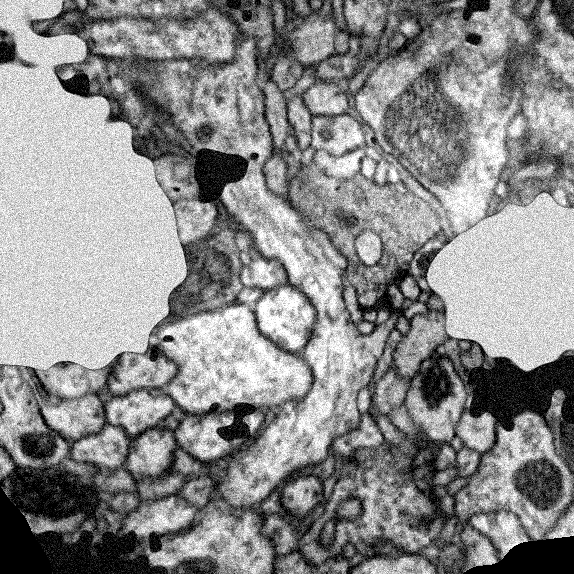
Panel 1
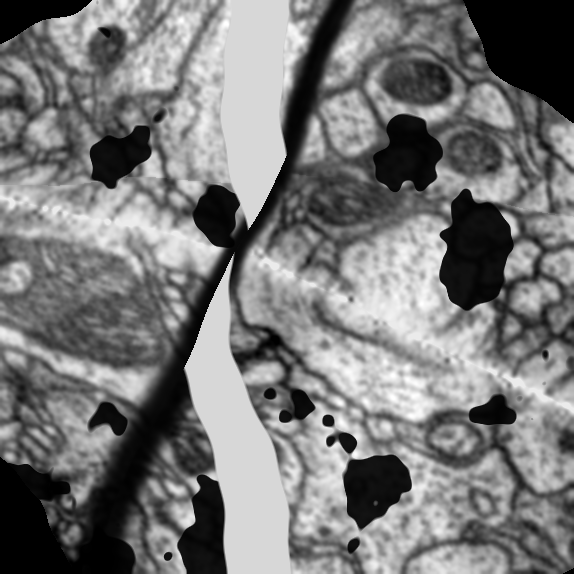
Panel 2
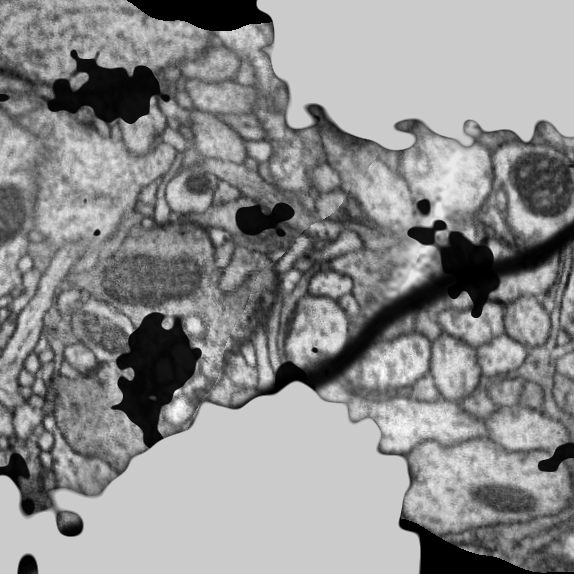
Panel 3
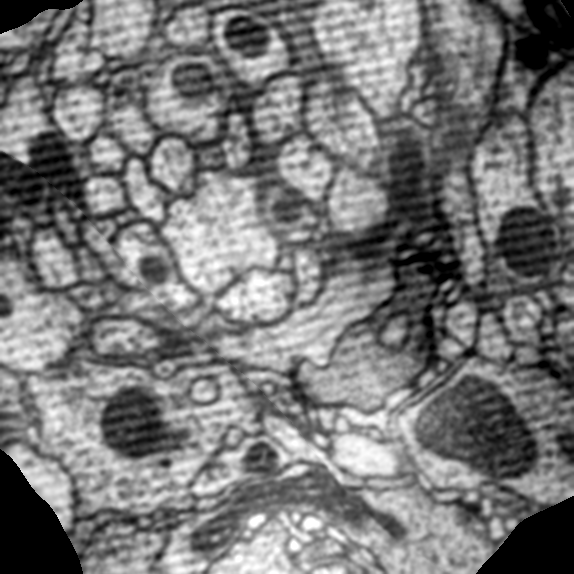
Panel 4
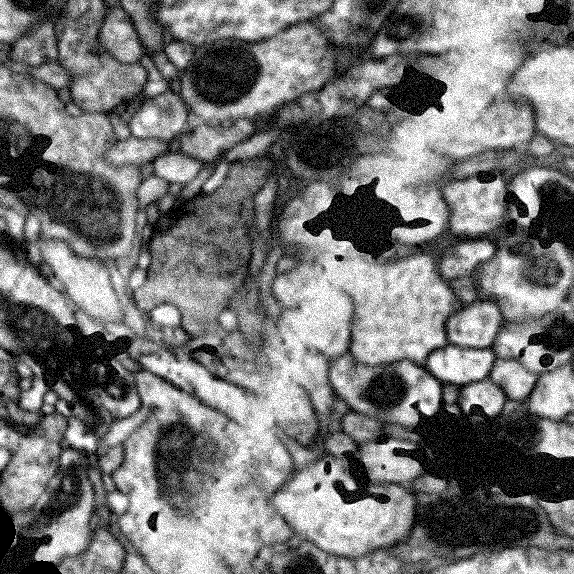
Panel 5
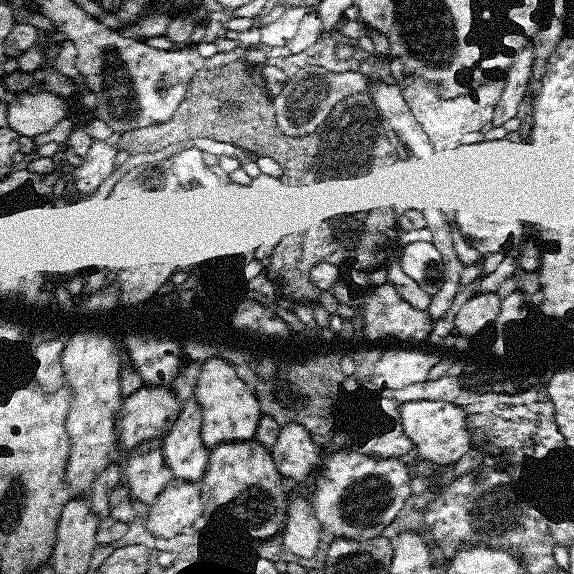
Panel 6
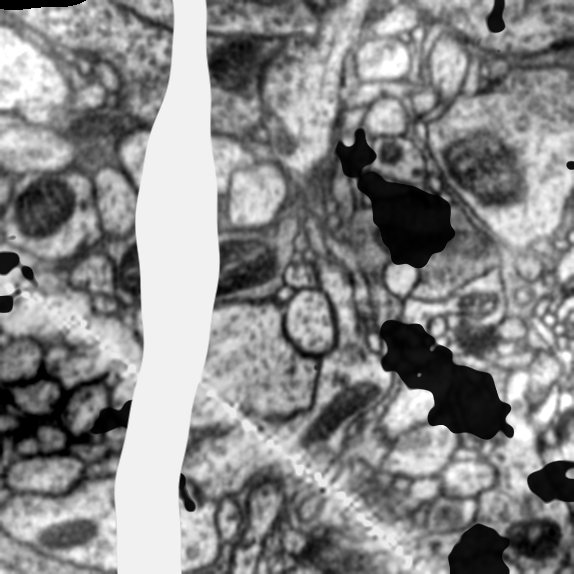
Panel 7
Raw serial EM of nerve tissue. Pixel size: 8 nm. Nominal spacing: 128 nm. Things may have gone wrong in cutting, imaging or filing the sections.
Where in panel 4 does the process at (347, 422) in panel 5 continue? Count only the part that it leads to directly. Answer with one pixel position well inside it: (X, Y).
(89, 269)

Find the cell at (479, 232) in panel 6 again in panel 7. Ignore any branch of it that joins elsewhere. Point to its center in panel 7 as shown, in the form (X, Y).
(447, 61)

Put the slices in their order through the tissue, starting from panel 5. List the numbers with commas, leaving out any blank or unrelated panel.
5, 4, 2, 1, 7, 3, 6

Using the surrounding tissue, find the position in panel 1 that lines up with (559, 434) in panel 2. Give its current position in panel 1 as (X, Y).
(230, 547)

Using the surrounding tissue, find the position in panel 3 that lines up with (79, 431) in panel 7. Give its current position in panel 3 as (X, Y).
(463, 386)

